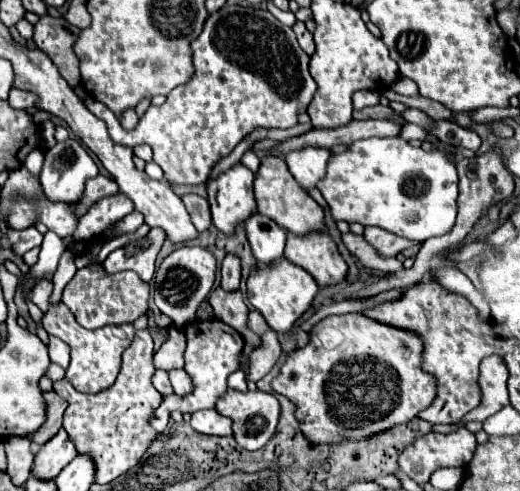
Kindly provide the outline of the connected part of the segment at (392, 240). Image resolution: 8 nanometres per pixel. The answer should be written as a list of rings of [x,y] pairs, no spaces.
[[[366,227],[364,229],[364,239],[376,249],[378,255],[382,257],[396,257],[398,253],[402,253],[408,247],[414,247],[418,243],[410,241],[410,239],[402,239],[396,235],[390,235],[388,231],[378,231],[378,227]]]

